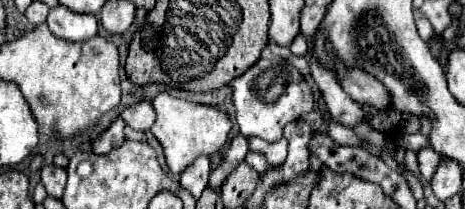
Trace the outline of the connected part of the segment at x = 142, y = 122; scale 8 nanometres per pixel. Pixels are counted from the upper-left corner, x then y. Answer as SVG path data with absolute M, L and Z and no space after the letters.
M141 101L141 103L135 103L131 107L127 107L121 117L125 119L125 123L129 127L133 127L135 131L149 131L151 125L153 125L153 119L155 119L155 111L153 111L153 105L149 101Z

